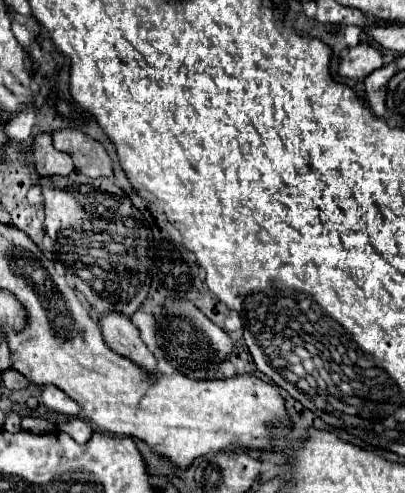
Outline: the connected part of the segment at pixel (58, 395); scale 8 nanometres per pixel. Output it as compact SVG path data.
M54 385L42 387L42 399L44 399L44 403L46 403L50 409L56 409L56 411L60 411L60 413L66 413L66 415L78 415L78 413L80 413L78 405L76 405L62 389L58 389L58 387L54 387Z

